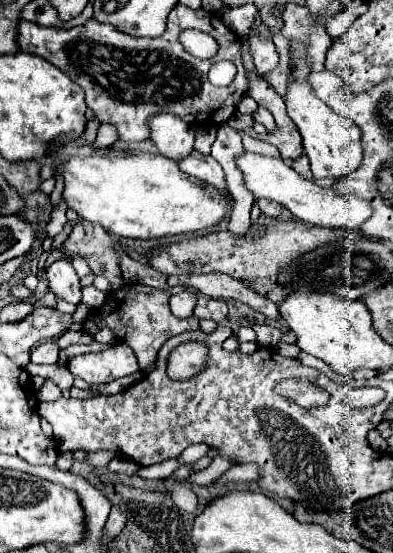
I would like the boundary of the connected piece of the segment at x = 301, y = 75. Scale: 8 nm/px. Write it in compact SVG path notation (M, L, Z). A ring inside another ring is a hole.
M291 41L289 47L289 59L291 59L291 81L287 85L287 93L285 93L285 103L287 103L287 113L293 119L293 123L297 125L301 137L303 137L303 147L305 153L311 161L311 173L313 179L321 179L321 177L345 177L351 175L355 171L355 167L361 163L363 159L363 147L361 147L361 129L347 117L341 117L339 113L335 113L327 103L323 103L311 83L309 83L309 75L311 75L311 57L307 53L309 45L301 43L301 41Z

